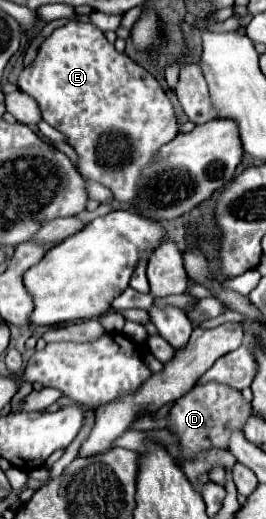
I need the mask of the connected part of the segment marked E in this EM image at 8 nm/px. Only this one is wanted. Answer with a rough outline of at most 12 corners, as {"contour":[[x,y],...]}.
{"contour":[[93,24],[17,84],[81,176],[135,202],[179,134],[159,82]]}

